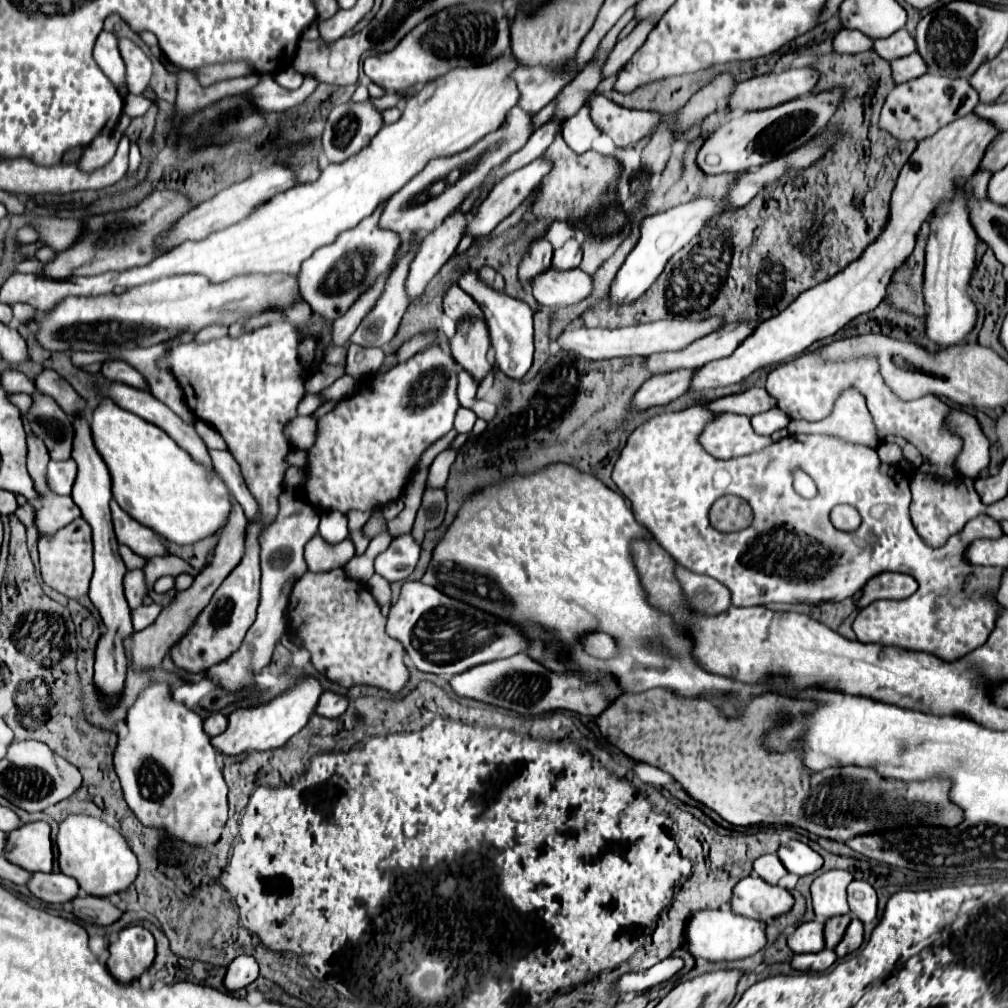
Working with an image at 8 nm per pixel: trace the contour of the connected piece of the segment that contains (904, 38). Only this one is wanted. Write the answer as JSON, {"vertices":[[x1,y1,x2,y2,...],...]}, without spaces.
{"vertices":[[900,29,888,39,876,39,876,45,872,49,876,53,880,53,880,57,892,61,892,59,900,59,900,57,906,57,906,55,914,53,916,51,916,41,906,29]]}

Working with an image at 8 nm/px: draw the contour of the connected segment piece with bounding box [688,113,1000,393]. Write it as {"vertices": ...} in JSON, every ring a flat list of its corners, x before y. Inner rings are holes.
{"vertices":[[968,113,950,121,932,137,920,141,916,151,900,171,890,201,888,229,884,229,884,237,880,237,882,241,874,241,864,251,864,257,860,257,860,261,854,261,852,265,848,265,848,269,836,273,836,277,832,277,828,283,804,291,784,313,772,317,772,321,764,321,762,325,758,325,730,357,710,361,696,369,690,379,688,393,736,385,758,369,804,353,814,341,832,337,854,317,876,309,886,293,892,269,898,269,908,253,912,253,916,243,916,229,920,229,920,225,932,215,932,209,936,209,936,201,940,201,940,197,948,193,952,177,958,177,960,173,972,173,972,169,976,169,976,165,980,165,980,161,984,159,988,145,998,135,1000,129,992,121,982,119,976,113]]}

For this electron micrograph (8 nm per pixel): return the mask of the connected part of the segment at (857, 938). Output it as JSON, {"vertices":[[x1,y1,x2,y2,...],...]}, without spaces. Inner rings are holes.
{"vertices":[[852,917,852,923,848,925,844,939,842,939,840,945,836,947,836,955,838,955,838,957,844,957,844,955,856,951,856,949,862,945,862,941,864,941,864,925,862,925,860,919]]}

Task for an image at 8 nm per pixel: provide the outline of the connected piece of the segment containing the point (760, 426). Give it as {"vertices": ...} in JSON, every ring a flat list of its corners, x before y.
{"vertices":[[776,407,752,417,752,427,754,427,758,433,764,433,764,435,772,435,774,431,786,429,788,423,790,423,788,417,784,417,784,415,780,413,780,409,776,409]]}

